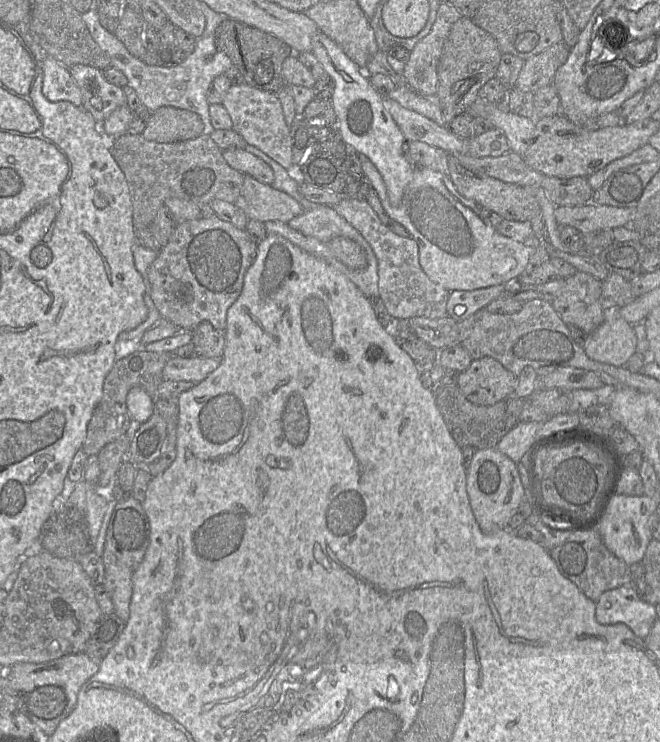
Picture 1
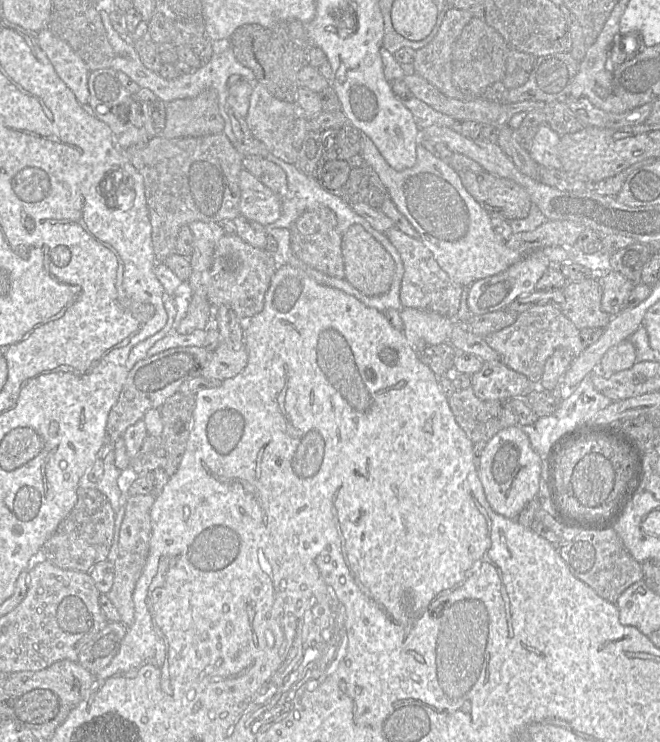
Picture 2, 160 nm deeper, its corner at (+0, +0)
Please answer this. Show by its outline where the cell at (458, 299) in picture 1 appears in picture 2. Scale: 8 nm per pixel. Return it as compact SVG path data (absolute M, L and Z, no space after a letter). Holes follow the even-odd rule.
M530 252L505 271L473 282L467 296L467 304L472 315L483 315L507 308L516 298L535 291L535 285L550 261L541 252Z

